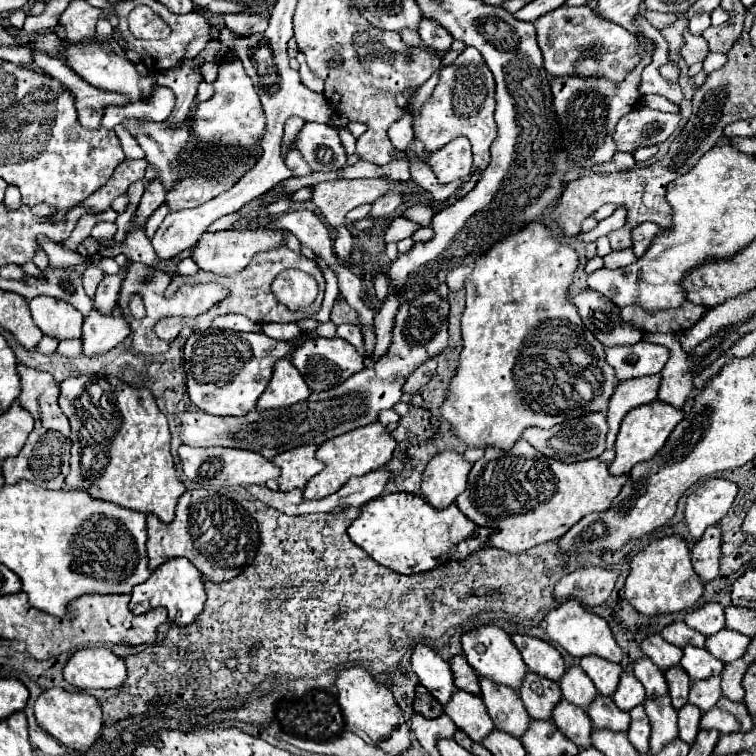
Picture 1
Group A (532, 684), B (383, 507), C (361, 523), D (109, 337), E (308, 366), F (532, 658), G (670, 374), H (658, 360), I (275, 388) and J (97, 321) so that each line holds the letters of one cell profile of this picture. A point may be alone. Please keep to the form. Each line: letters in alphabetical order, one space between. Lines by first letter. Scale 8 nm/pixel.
A
B C
D J
E
F
G
H
I

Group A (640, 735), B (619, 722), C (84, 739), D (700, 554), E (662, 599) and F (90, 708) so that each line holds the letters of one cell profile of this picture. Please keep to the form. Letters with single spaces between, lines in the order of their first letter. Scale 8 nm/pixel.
A
B
C F
D
E

